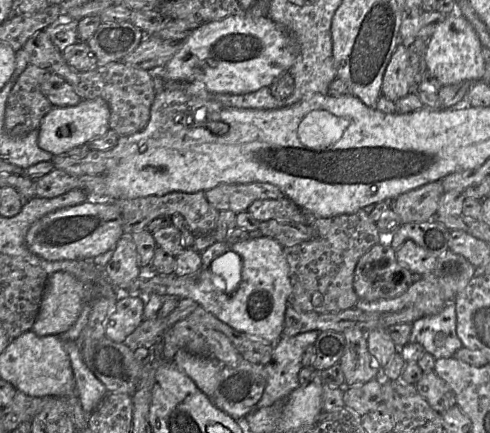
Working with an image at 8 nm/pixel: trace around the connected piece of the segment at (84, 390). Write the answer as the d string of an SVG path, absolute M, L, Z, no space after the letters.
M64 340L63 343L69 355L76 382L76 396L79 398L83 410L91 413L109 392L82 360L77 343Z

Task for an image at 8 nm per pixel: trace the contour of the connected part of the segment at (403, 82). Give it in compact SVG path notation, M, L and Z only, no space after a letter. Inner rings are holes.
M406 45L395 49L384 73L381 94L396 102L413 90L413 72Z

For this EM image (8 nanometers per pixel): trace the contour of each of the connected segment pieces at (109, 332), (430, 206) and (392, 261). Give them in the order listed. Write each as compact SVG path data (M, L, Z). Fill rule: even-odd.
M121 295L114 312L107 321L105 337L124 343L125 339L136 330L144 320L145 299L137 295Z
M437 180L396 197L391 208L398 213L401 223L425 222L437 213L439 201L445 193Z
M378 243L359 259L353 286L359 299L373 302L396 298L412 283L412 272L397 261L396 251Z

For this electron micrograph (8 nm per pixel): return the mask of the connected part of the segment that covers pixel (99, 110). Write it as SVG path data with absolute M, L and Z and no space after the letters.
M102 98L82 99L77 105L52 107L38 128L38 145L54 156L65 155L69 149L104 135L109 128L110 109Z

